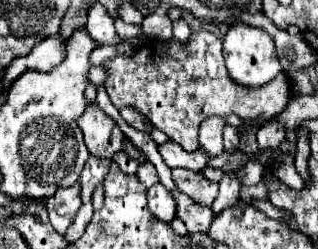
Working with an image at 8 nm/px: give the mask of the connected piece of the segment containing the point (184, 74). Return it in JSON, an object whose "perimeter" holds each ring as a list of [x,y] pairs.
{"perimeter":[[[208,31],[192,33],[188,45],[174,39],[168,43],[158,41],[156,51],[154,41],[148,41],[146,45],[138,47],[132,57],[116,57],[104,65],[110,71],[104,87],[112,103],[116,107],[136,107],[156,129],[164,131],[172,141],[182,145],[184,151],[198,149],[198,127],[202,119],[210,115],[226,117],[228,113],[236,113],[240,119],[270,119],[288,105],[292,89],[284,71],[280,71],[274,81],[258,89],[238,85],[232,77],[228,77],[222,57],[222,41]]]}

